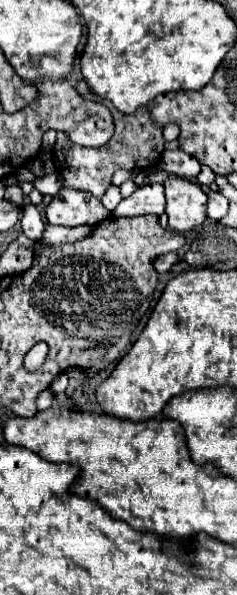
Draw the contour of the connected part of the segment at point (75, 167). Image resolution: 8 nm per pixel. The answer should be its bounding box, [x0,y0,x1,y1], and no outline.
[53,108,163,198]

